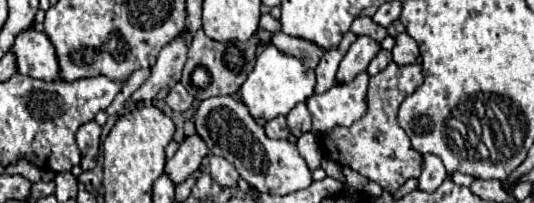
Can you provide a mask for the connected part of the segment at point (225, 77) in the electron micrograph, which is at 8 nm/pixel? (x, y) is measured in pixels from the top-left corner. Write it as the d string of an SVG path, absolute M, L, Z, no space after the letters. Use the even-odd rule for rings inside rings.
M197 31L197 35L193 37L193 43L189 47L189 55L187 55L187 63L183 67L181 83L199 101L203 101L207 97L215 97L215 95L235 95L241 89L241 83L245 83L249 71L253 71L257 45L259 45L257 33L249 41L245 41L245 43L241 43L241 41L225 41L225 43L219 43L219 41L209 39L203 31ZM195 67L203 67L209 73L209 77L211 77L209 87L201 89L201 87L195 87L191 83L191 73L195 71Z

